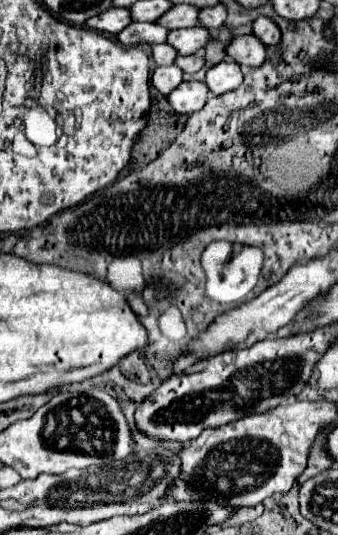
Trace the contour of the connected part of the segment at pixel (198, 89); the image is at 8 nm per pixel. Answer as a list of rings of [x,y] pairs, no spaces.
[[[183,81],[175,91],[169,93],[169,103],[177,113],[201,111],[207,103],[207,87],[201,81]]]

